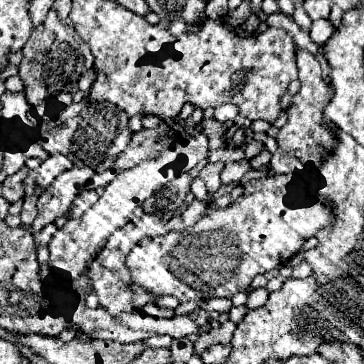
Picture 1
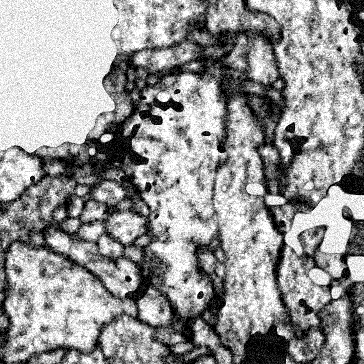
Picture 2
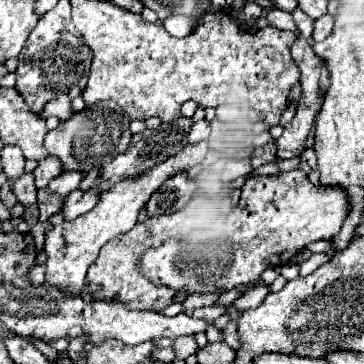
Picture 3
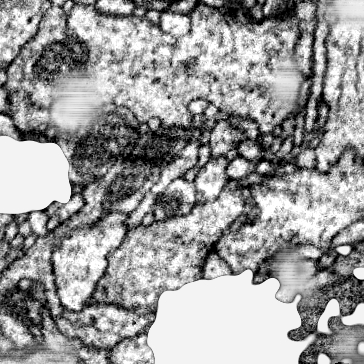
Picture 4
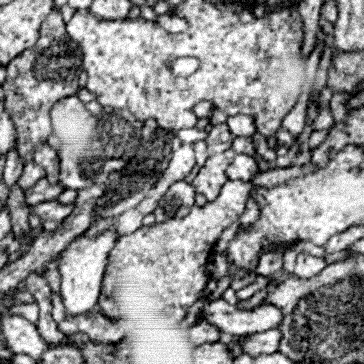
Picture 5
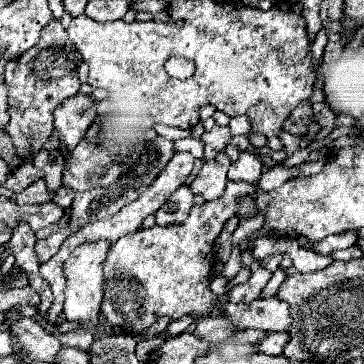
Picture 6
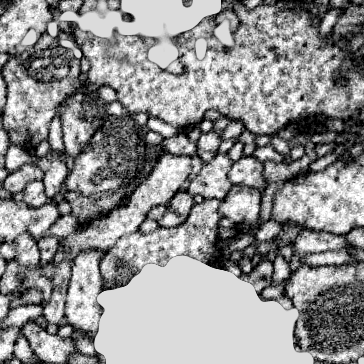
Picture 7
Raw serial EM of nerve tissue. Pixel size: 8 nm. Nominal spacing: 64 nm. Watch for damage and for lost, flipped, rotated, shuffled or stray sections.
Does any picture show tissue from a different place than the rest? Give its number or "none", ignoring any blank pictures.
2

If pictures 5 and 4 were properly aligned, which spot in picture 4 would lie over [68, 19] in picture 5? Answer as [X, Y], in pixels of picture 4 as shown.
[68, 19]

